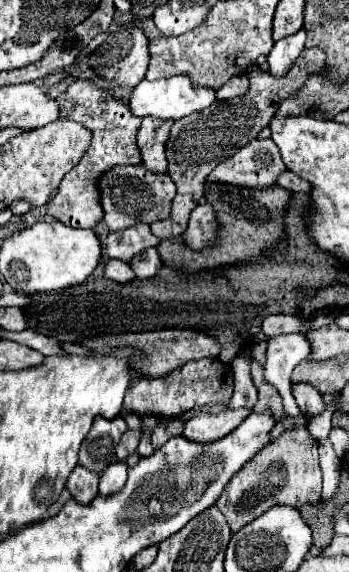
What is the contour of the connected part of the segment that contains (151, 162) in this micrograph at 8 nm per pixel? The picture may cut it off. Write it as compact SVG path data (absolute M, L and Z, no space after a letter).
M142 117L142 125L136 135L136 143L142 153L142 163L148 171L166 173L164 147L170 133L172 121L162 121L156 117Z

